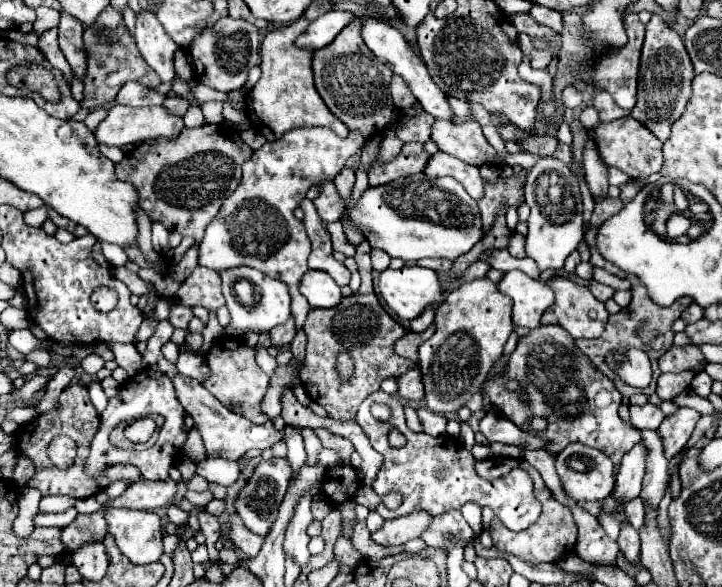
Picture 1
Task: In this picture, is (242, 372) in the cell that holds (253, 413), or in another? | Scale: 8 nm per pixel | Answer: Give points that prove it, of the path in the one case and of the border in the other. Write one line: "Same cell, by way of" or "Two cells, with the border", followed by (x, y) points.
Same cell, by way of (254, 392)

